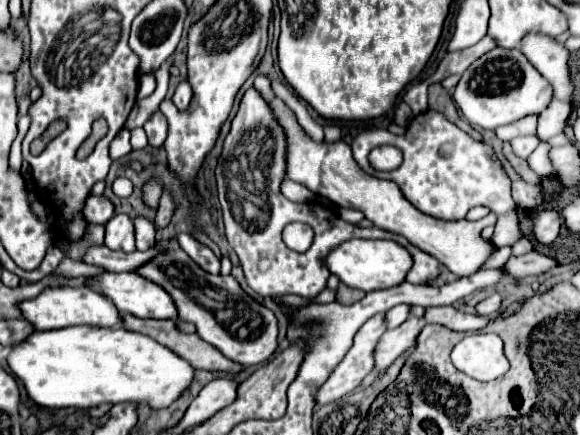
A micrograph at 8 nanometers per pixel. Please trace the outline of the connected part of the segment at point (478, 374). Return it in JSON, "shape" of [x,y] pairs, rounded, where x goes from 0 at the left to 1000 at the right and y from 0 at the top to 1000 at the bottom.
{"shape":[[[814,768],[786,791],[779,832],[821,874],[855,874],[876,855],[869,786],[859,768]]]}

